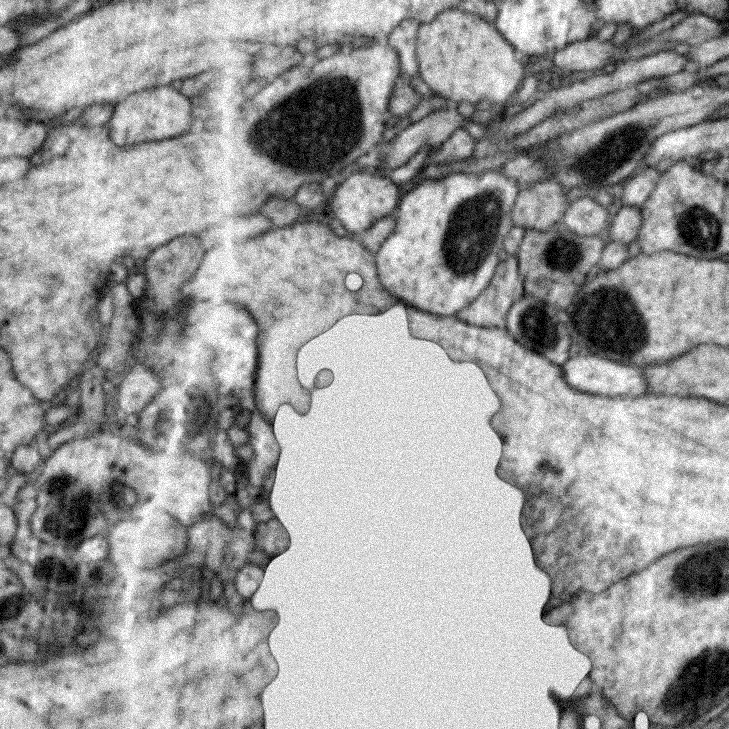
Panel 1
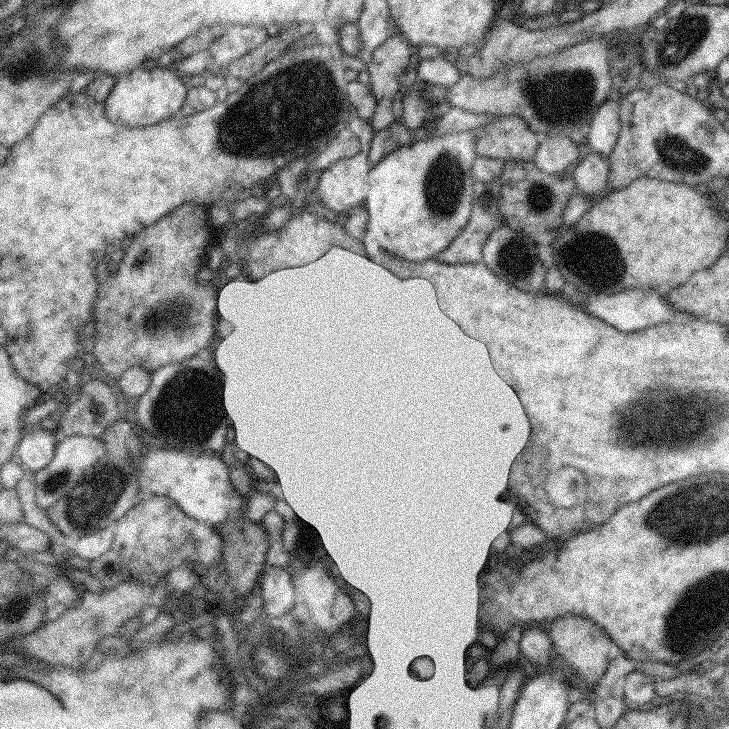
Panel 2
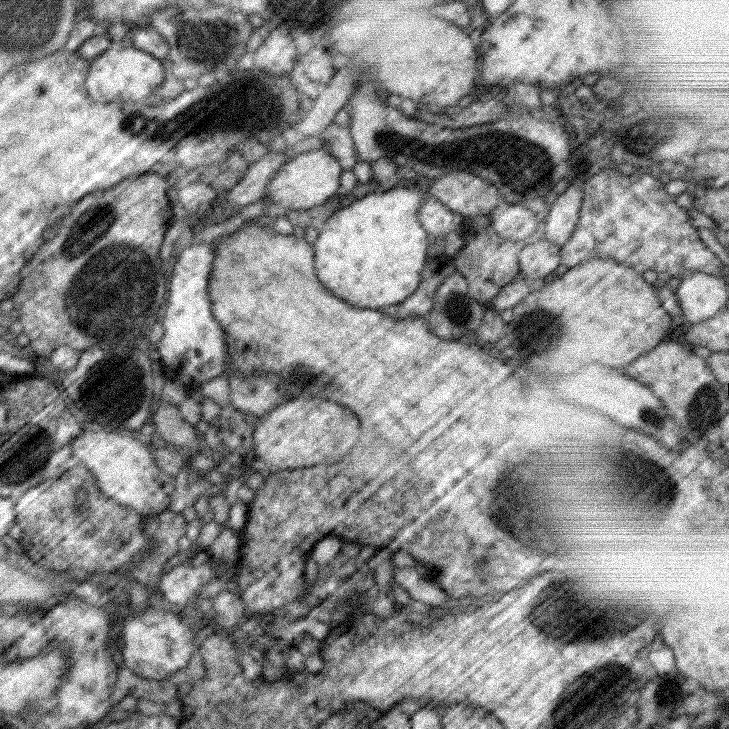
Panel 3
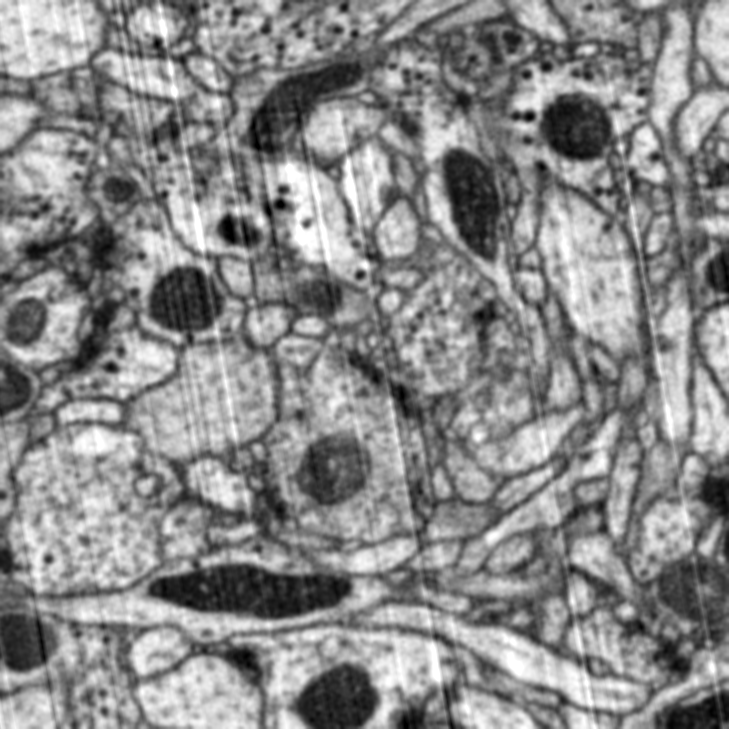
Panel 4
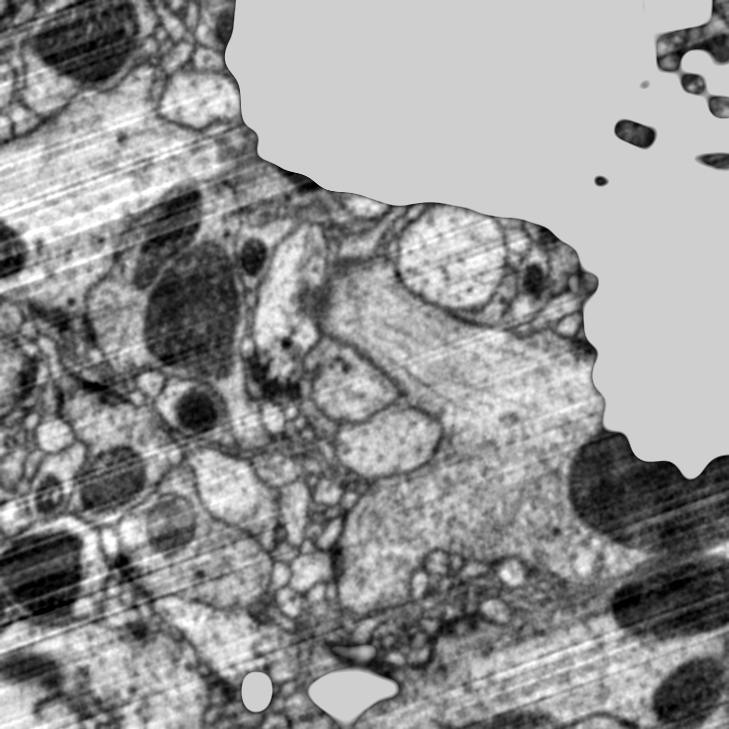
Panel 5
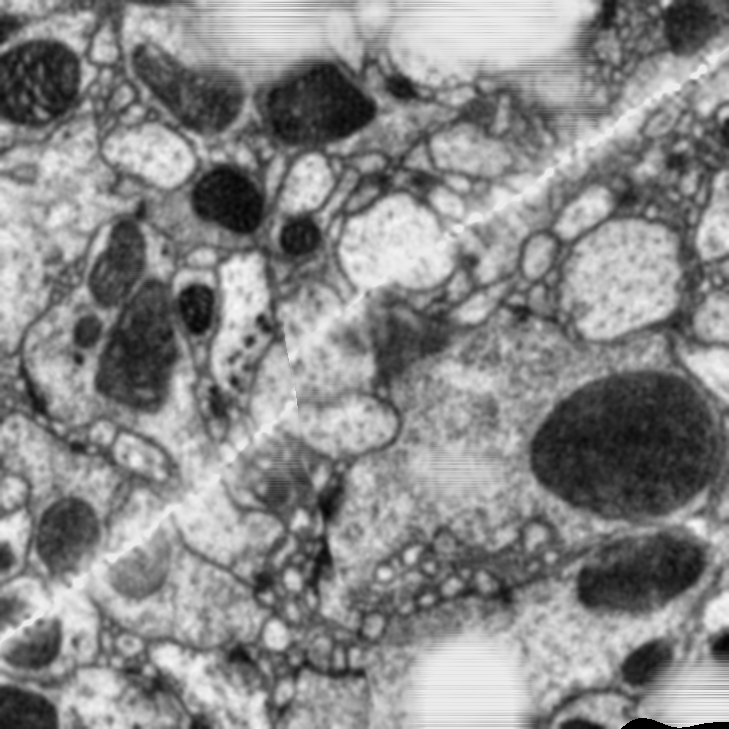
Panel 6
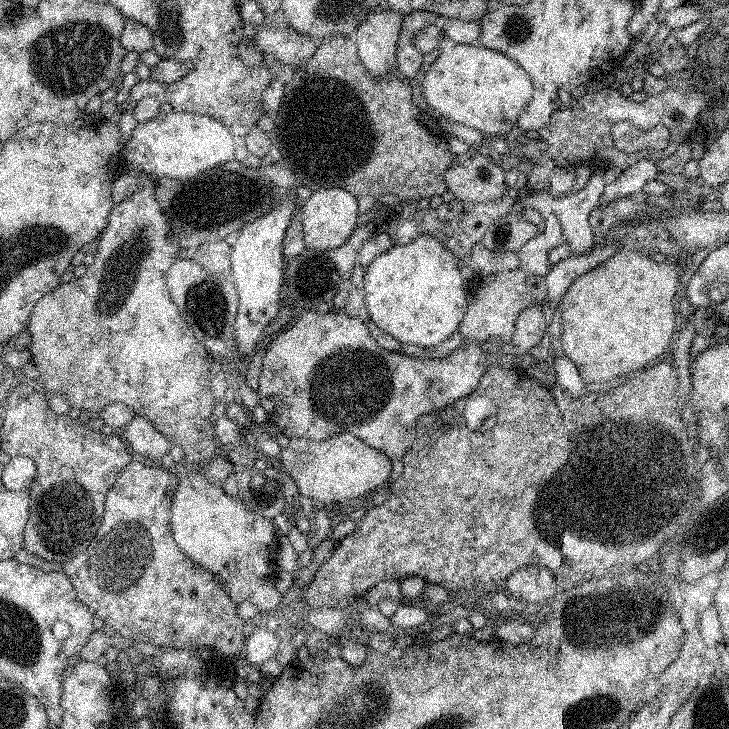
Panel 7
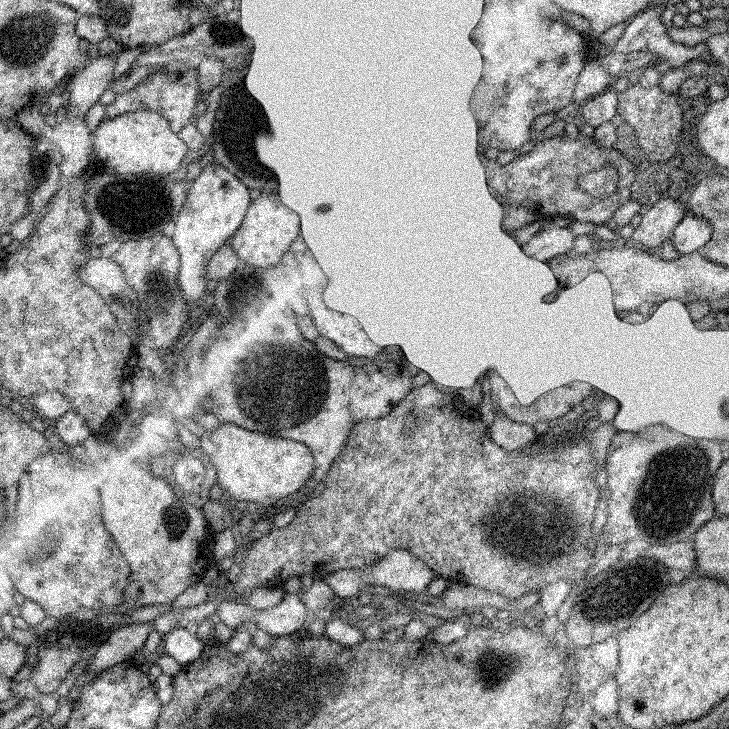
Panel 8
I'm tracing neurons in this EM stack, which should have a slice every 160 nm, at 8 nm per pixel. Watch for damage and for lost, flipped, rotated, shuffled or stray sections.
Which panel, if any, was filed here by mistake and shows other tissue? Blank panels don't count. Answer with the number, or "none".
4

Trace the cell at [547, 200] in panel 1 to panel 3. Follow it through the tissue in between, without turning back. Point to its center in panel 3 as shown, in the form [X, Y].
[467, 195]

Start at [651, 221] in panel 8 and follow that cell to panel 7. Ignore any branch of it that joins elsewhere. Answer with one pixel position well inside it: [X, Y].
[716, 165]

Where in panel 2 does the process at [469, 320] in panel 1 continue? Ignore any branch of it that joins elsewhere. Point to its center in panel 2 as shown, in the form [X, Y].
[468, 248]

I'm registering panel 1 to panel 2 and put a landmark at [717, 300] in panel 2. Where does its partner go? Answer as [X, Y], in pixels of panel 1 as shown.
[724, 375]

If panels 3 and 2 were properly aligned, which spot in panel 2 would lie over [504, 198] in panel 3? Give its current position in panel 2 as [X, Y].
[533, 132]

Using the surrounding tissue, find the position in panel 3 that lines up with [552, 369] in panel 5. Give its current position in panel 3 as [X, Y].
[460, 376]

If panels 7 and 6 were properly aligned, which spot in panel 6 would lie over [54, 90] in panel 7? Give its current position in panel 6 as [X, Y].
[24, 111]

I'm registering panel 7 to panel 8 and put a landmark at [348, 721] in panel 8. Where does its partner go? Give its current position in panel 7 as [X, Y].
[439, 717]

